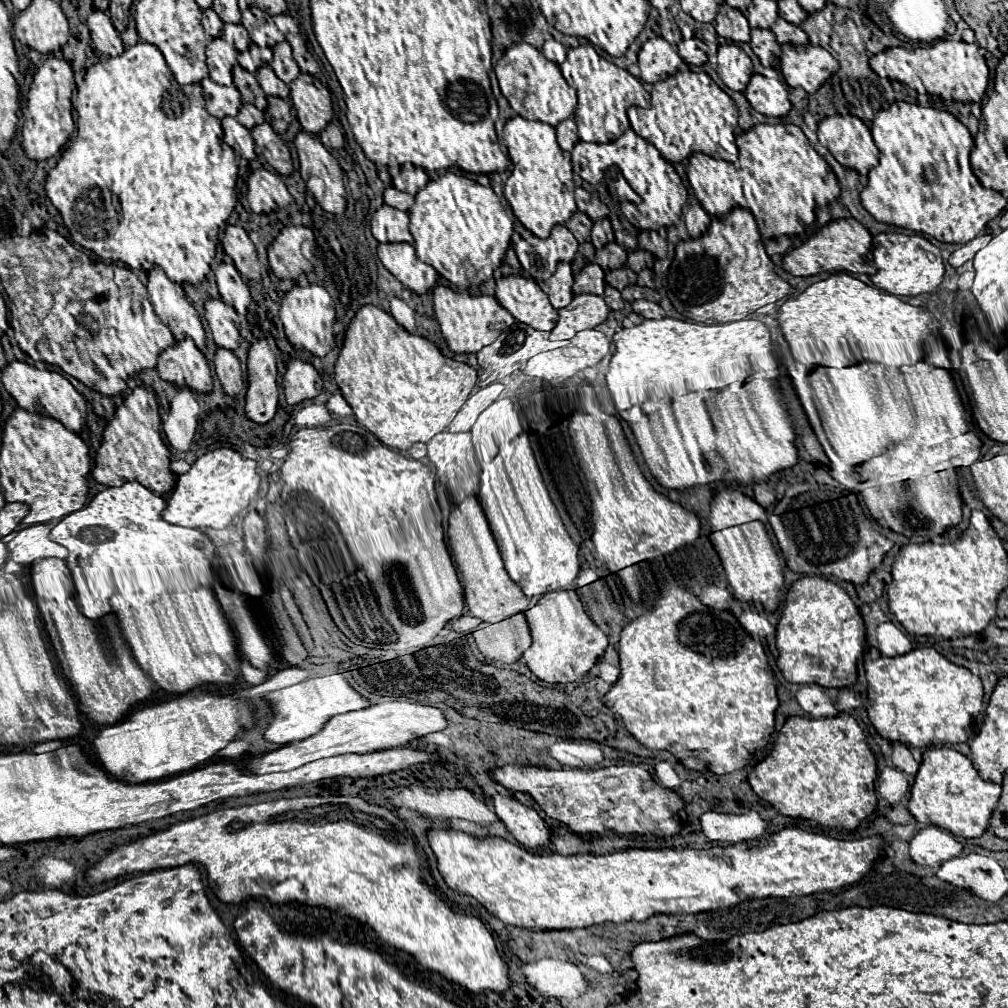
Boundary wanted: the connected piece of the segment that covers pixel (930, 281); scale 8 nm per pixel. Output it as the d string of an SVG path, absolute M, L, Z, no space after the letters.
M880 233L874 237L874 263L876 275L872 275L872 283L892 295L910 297L936 289L944 275L944 263L940 249L934 247L926 237L919 234Z

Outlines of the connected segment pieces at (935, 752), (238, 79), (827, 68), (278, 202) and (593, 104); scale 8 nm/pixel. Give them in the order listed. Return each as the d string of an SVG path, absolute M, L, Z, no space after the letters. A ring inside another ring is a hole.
M928 747L922 753L920 769L914 777L914 785L910 789L908 809L916 817L916 821L924 825L938 825L948 829L956 837L980 837L988 823L990 815L998 803L1002 787L990 781L984 781L980 773L974 769L972 761L958 753L952 747Z
M236 65L232 73L234 73L234 85L238 87L238 91L242 95L242 103L252 103L260 111L264 111L268 107L268 101L266 101L262 87L256 81L256 77L252 73L248 73L246 69L242 69L240 65Z
M782 45L780 71L790 87L816 93L820 85L840 69L838 61L818 45Z
M256 169L248 177L248 203L254 213L280 211L286 209L290 201L292 195L288 193L280 175L266 169Z
M586 43L567 52L560 70L567 83L578 91L578 105L574 111L574 121L578 125L578 135L582 141L590 143L608 143L620 137L630 121L626 117L626 109L632 105L650 107L650 93L644 89L642 81L630 75L626 69L616 67L596 53L596 49Z

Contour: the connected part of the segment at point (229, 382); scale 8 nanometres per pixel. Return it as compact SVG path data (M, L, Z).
M218 349L216 357L214 357L214 369L216 369L216 375L218 375L224 391L230 397L236 397L244 389L240 361L238 361L238 357L232 351Z

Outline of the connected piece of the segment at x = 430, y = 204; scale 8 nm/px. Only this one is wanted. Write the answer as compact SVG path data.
M448 171L442 177L428 181L428 185L416 193L416 203L412 205L408 215L410 215L410 233L414 237L416 255L424 263L432 265L444 279L448 279L458 289L478 287L484 281L488 281L494 269L502 263L508 245L511 245L512 221L506 215L492 187L484 187L464 175L454 175Z

